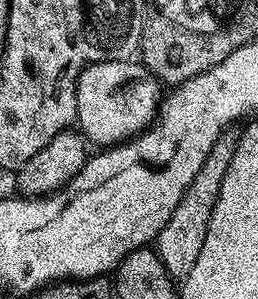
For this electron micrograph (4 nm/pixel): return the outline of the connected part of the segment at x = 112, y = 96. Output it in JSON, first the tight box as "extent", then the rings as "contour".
{"extent":[77,60,162,148],"contour":[[[137,60],[96,62],[77,78],[77,122],[84,137],[90,143],[98,142],[101,148],[128,142],[142,130],[150,129],[162,101],[162,83]]]}

